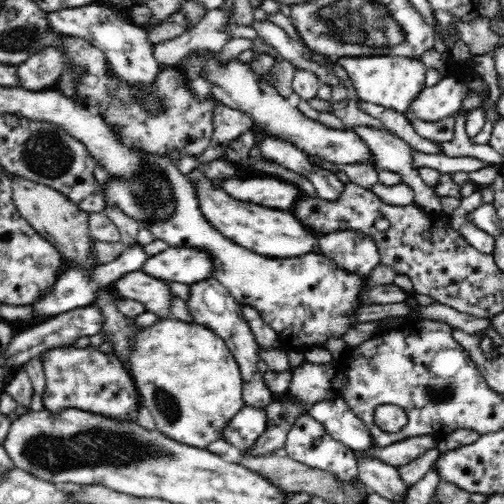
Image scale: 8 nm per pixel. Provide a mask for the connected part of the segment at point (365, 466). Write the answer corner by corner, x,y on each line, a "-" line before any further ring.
358,455
357,469
368,495
376,493
392,503
403,503
406,500
408,485
404,485
397,467
370,455

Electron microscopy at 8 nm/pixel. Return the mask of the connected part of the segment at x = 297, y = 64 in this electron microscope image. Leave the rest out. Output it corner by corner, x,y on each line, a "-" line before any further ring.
254,20
251,27
260,36
264,47
290,61
296,69
314,72
324,84
330,87
344,85
334,75
332,68
328,71
328,67
322,67
322,65
303,56
297,42
290,38
290,34
286,34
280,26
276,26
276,24
269,21

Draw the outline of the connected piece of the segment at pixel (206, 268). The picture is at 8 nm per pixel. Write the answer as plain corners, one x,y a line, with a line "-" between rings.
168,247
164,252
149,256
141,268
146,274
166,281
191,286
206,281
212,274
212,257
203,248

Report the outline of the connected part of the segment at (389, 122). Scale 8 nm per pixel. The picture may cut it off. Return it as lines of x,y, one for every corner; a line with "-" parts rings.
359,99
358,107
370,116
379,118
392,134
404,140
415,151
426,154
442,154
440,144
422,138
414,131
411,121
405,116
405,113
387,109
379,104
362,101
361,99

